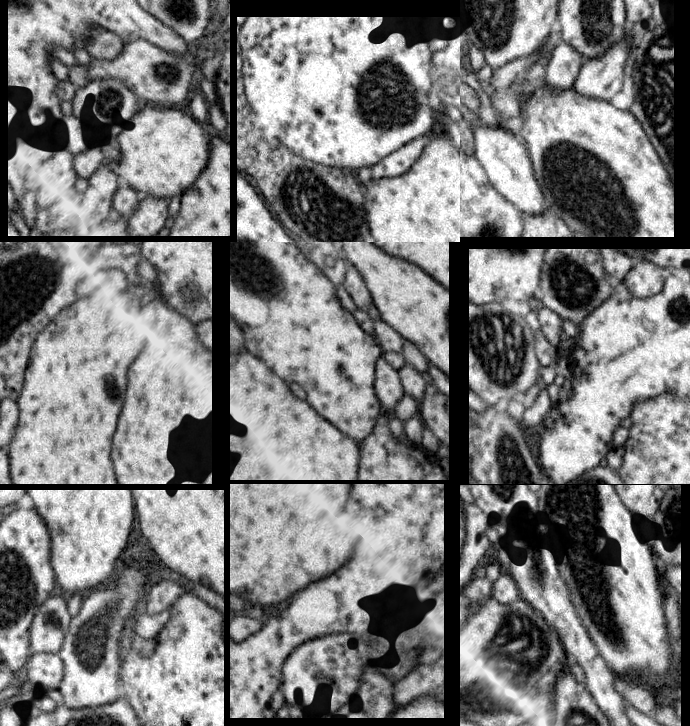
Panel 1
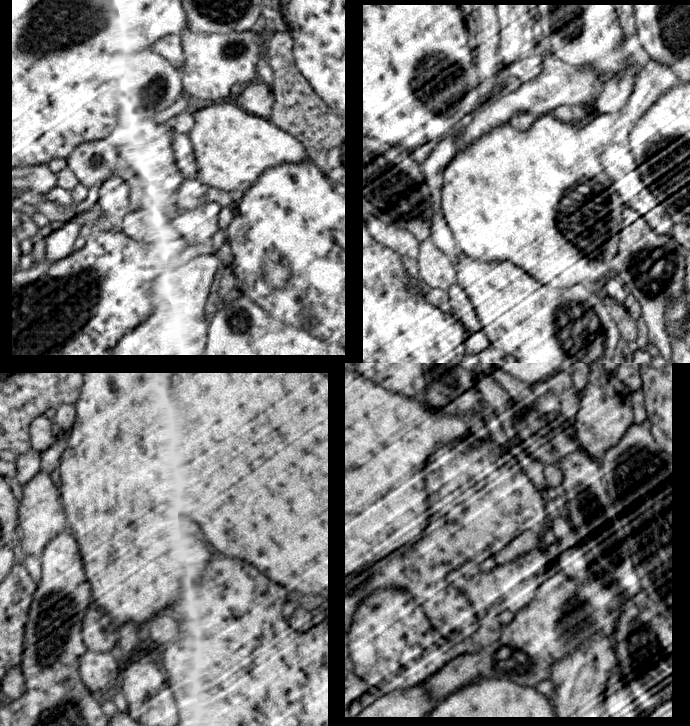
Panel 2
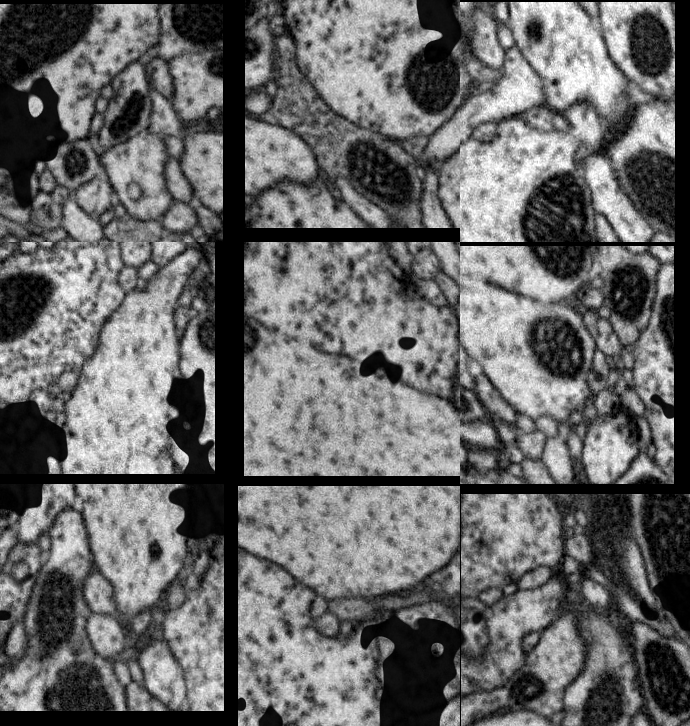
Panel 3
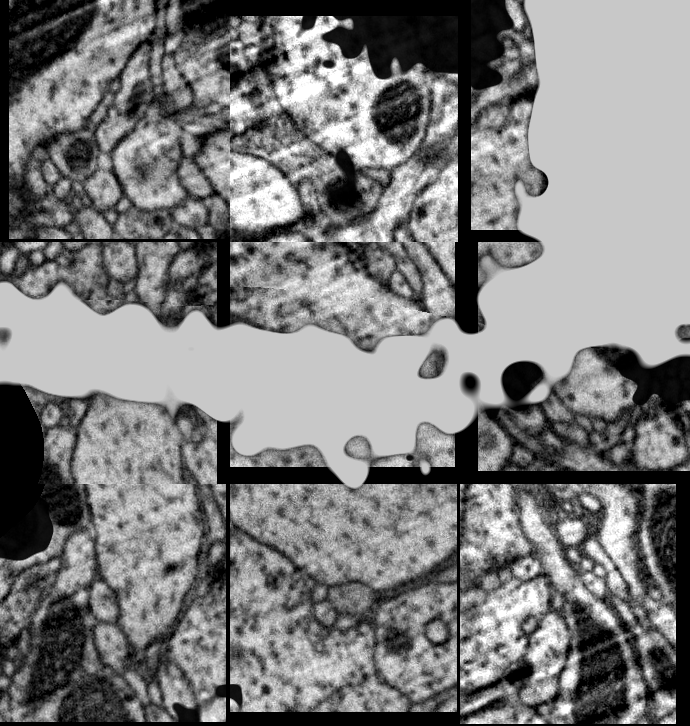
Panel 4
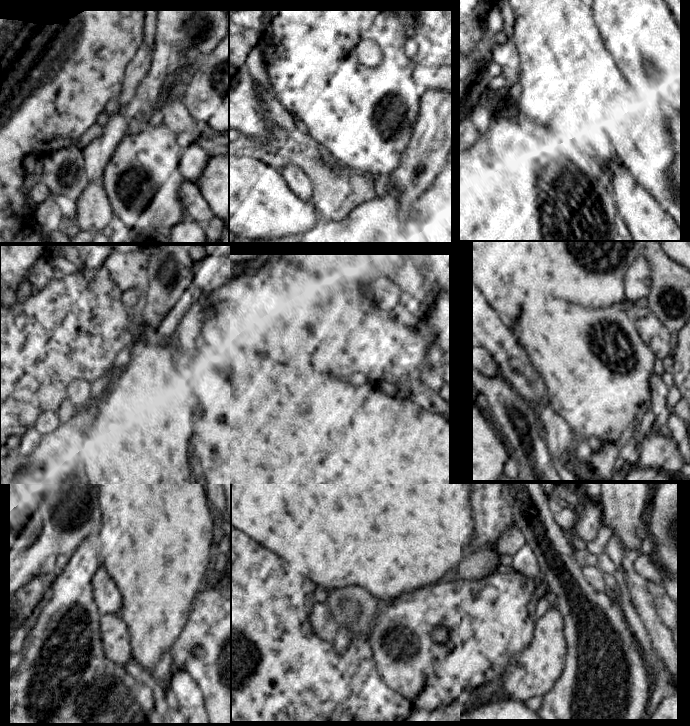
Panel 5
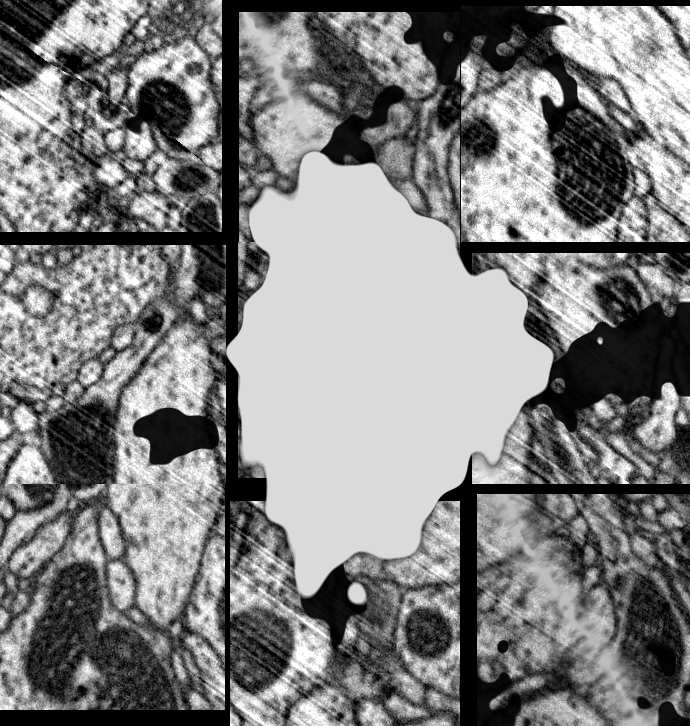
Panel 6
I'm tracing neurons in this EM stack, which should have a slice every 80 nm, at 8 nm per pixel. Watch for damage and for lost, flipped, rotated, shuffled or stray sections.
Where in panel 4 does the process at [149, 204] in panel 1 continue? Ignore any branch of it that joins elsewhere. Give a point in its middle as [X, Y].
[154, 253]

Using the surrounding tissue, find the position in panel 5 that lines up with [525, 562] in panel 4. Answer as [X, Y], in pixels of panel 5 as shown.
[524, 552]

